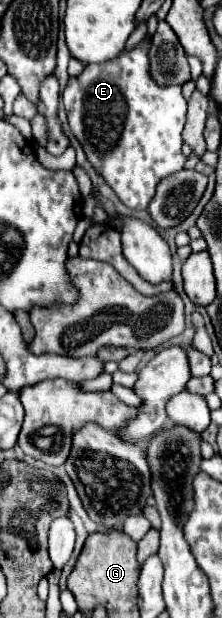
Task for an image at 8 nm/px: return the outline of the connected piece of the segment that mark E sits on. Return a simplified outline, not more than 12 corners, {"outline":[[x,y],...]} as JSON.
{"outline":[[148,42],[88,64],[68,124],[124,206],[184,168],[186,100]]}

